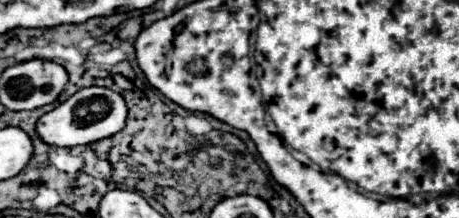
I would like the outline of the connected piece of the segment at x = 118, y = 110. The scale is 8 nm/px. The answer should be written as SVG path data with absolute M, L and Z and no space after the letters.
M87 87L77 91L67 101L59 103L53 111L41 115L41 119L37 121L37 135L47 145L57 145L57 147L89 145L121 131L125 119L127 119L127 107L119 93L105 87Z

